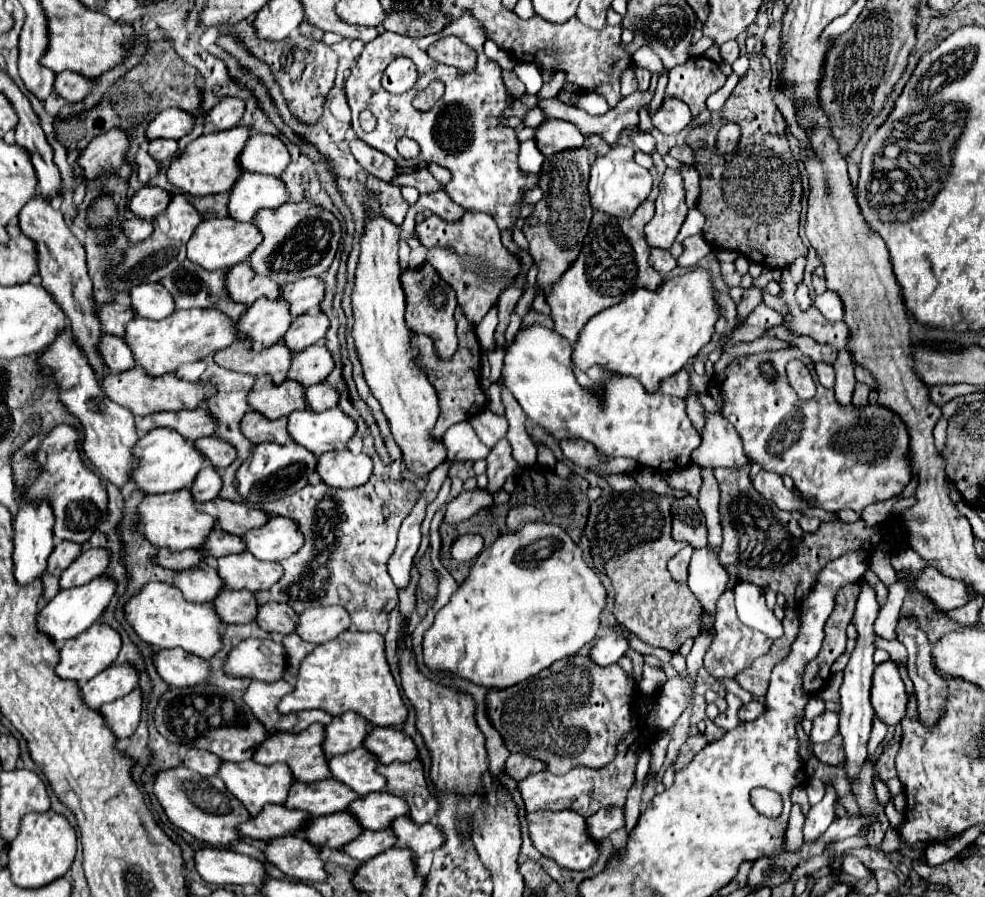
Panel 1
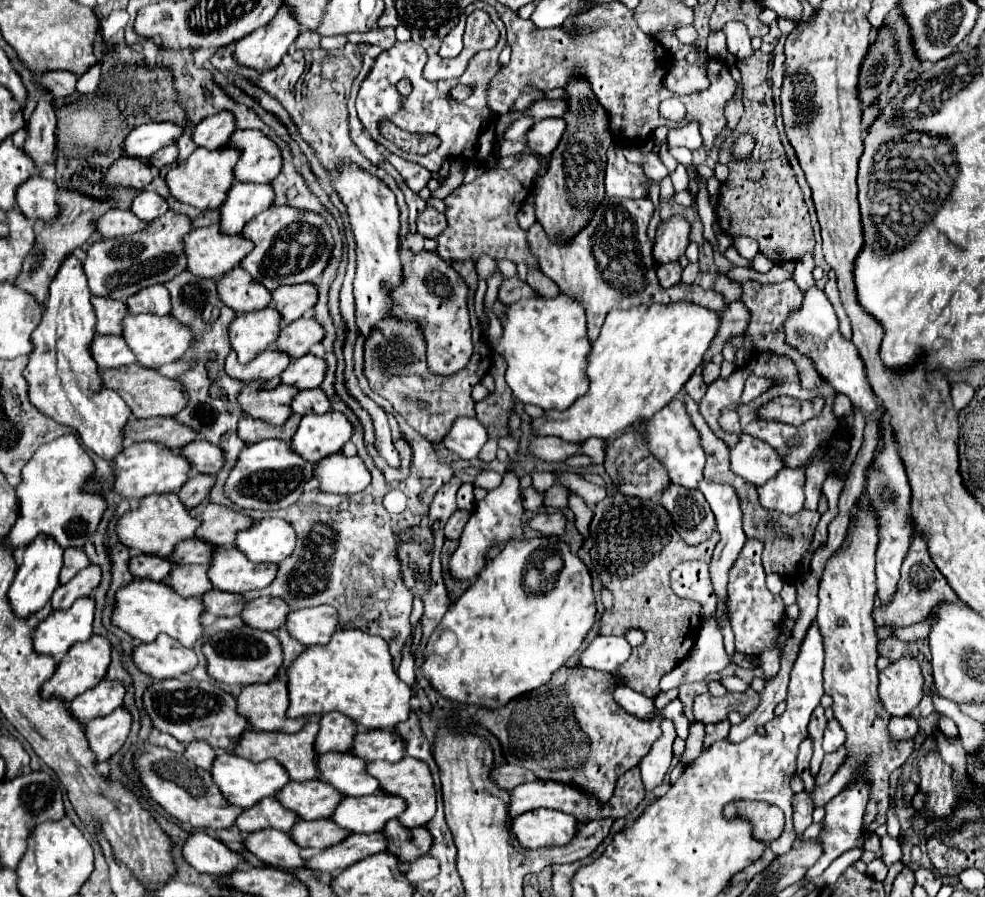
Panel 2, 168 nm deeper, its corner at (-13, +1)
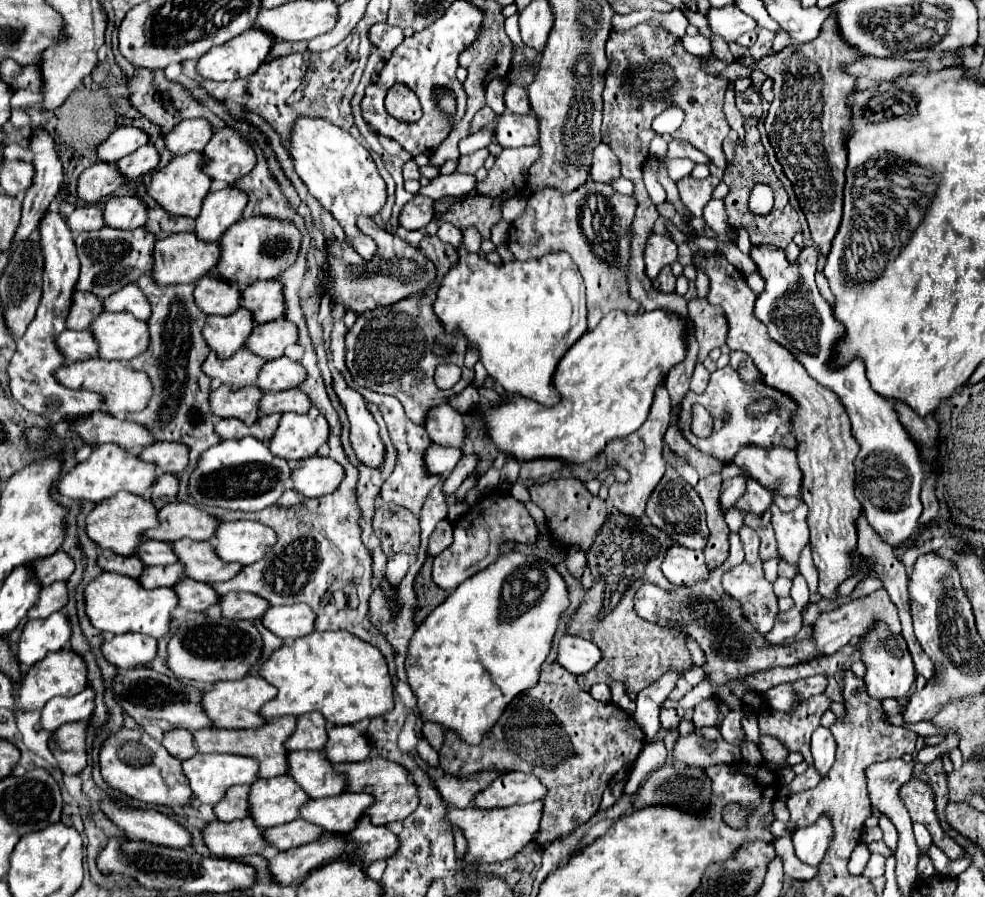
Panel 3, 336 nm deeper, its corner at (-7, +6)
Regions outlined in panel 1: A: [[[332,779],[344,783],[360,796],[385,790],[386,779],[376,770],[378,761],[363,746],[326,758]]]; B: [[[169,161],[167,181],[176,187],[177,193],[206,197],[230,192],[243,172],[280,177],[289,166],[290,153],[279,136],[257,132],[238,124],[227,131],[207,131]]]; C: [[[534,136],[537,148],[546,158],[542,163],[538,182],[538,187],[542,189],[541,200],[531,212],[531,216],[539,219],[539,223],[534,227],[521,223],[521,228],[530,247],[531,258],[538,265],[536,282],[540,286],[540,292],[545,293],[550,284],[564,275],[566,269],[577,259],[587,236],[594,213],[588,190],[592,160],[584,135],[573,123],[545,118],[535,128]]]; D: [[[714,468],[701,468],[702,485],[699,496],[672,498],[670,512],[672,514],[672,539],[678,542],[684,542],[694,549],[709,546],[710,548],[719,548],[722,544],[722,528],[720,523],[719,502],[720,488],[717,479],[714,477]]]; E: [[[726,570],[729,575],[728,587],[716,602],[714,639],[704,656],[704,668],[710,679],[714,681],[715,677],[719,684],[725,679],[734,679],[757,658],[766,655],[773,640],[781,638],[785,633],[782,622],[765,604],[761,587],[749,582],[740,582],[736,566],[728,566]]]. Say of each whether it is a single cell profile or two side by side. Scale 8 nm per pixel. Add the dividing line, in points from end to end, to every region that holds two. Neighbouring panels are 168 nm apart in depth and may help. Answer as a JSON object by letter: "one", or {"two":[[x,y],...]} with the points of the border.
{"A":"one","B":{"two":[[252,130],[237,156],[237,162],[244,171]]},"C":{"two":[[584,144],[571,149],[559,150],[545,157]]},"D":{"two":[[698,498],[697,504],[705,520],[708,545]]},"E":{"two":[[739,581],[733,588],[733,603],[737,617],[745,625],[764,632],[772,640]]}}

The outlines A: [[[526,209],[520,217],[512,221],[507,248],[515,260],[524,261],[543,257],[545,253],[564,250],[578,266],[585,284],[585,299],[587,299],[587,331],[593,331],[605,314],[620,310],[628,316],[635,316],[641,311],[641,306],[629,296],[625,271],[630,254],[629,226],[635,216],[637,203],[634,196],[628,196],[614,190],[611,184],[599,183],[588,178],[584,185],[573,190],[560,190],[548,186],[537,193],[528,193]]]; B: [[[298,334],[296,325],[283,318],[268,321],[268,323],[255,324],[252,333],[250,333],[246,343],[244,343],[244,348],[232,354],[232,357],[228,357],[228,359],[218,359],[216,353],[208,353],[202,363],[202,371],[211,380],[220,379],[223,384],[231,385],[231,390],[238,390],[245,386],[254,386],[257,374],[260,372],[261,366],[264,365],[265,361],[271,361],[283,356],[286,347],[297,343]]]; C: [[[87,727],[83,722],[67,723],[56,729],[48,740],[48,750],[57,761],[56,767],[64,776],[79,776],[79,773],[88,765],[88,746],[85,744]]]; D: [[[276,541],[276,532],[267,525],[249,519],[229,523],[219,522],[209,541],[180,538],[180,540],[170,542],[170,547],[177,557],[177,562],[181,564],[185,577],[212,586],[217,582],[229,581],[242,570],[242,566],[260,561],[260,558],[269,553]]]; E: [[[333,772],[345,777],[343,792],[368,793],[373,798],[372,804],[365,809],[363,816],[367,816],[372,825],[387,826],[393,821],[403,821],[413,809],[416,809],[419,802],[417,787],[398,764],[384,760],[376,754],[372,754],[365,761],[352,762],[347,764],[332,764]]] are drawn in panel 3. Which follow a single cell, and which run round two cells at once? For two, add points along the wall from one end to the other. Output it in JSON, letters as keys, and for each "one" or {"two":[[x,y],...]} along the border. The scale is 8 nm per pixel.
{"A":"one","B":{"two":[[244,348],[255,354],[265,360]]},"C":"one","D":{"two":[[209,541],[212,550],[222,560],[238,563],[241,566]]},"E":"one"}

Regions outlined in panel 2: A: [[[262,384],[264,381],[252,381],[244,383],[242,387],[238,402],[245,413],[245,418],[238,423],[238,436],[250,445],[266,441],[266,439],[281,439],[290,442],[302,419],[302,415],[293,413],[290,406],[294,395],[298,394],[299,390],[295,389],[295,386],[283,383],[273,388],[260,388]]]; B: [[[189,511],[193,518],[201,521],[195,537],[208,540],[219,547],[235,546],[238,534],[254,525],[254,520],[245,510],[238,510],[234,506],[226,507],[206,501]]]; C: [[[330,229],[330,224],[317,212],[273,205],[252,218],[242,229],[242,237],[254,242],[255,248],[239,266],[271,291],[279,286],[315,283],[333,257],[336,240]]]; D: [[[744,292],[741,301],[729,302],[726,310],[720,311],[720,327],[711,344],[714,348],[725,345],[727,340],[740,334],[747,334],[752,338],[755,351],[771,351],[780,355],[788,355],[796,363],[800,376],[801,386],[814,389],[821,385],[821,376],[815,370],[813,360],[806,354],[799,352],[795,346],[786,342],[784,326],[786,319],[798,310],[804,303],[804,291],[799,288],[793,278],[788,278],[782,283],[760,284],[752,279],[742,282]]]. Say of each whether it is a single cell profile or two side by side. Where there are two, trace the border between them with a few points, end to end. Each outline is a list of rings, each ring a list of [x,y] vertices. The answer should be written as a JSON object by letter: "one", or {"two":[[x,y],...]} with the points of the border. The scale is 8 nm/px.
{"A":{"two":[[292,412],[281,425],[272,425],[265,420],[245,415]]},"B":"one","C":"one","D":{"two":[[740,301],[747,307],[750,314],[745,333]]}}

